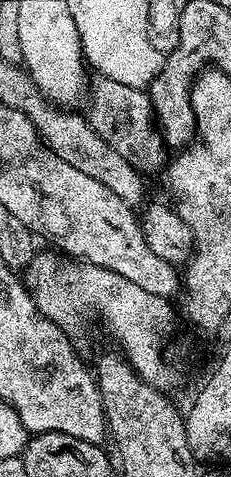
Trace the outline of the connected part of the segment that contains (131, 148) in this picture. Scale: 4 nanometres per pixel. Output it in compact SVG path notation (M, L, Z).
M97 76L91 82L90 92L86 97L87 105L88 125L95 133L102 135L102 139L106 139L106 143L110 143L110 147L114 147L114 151L118 151L118 155L126 159L126 163L145 174L165 168L170 153L167 153L169 150L166 148L166 142L156 126L152 99L145 90L126 87L126 83L117 83L115 79Z

